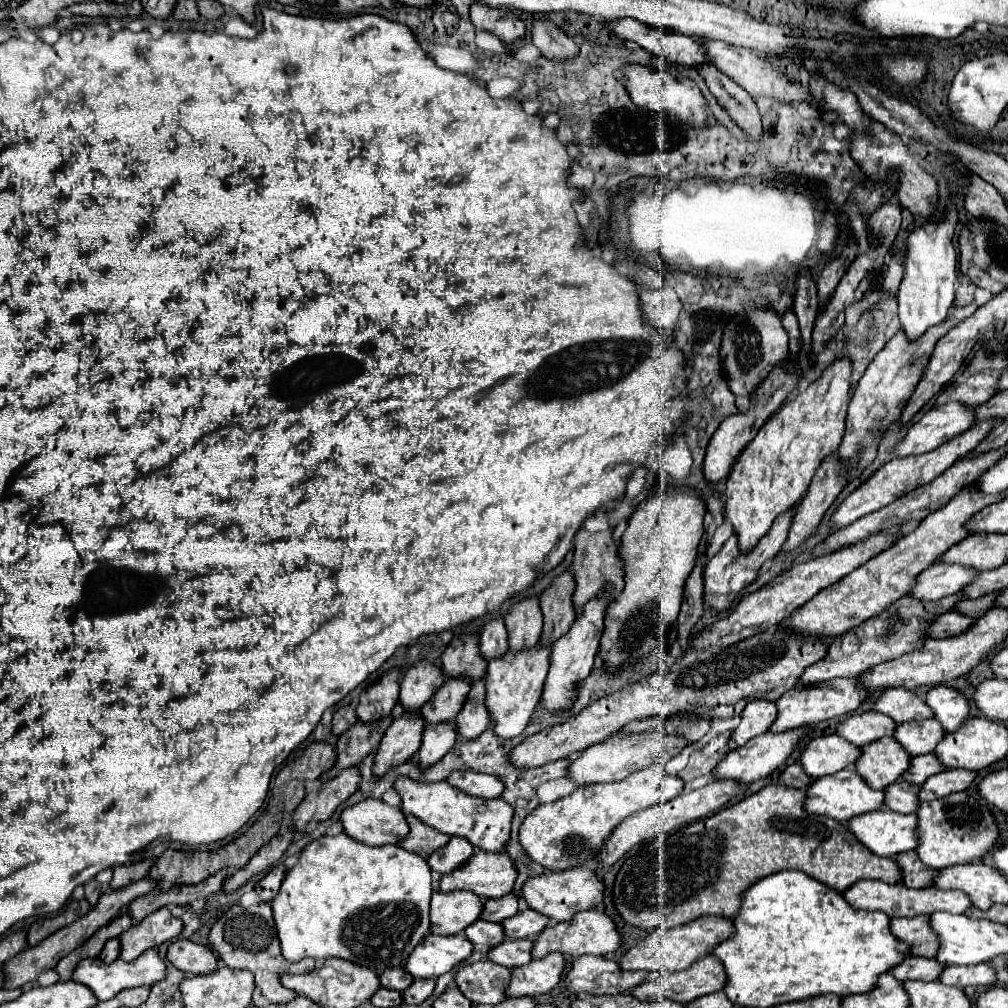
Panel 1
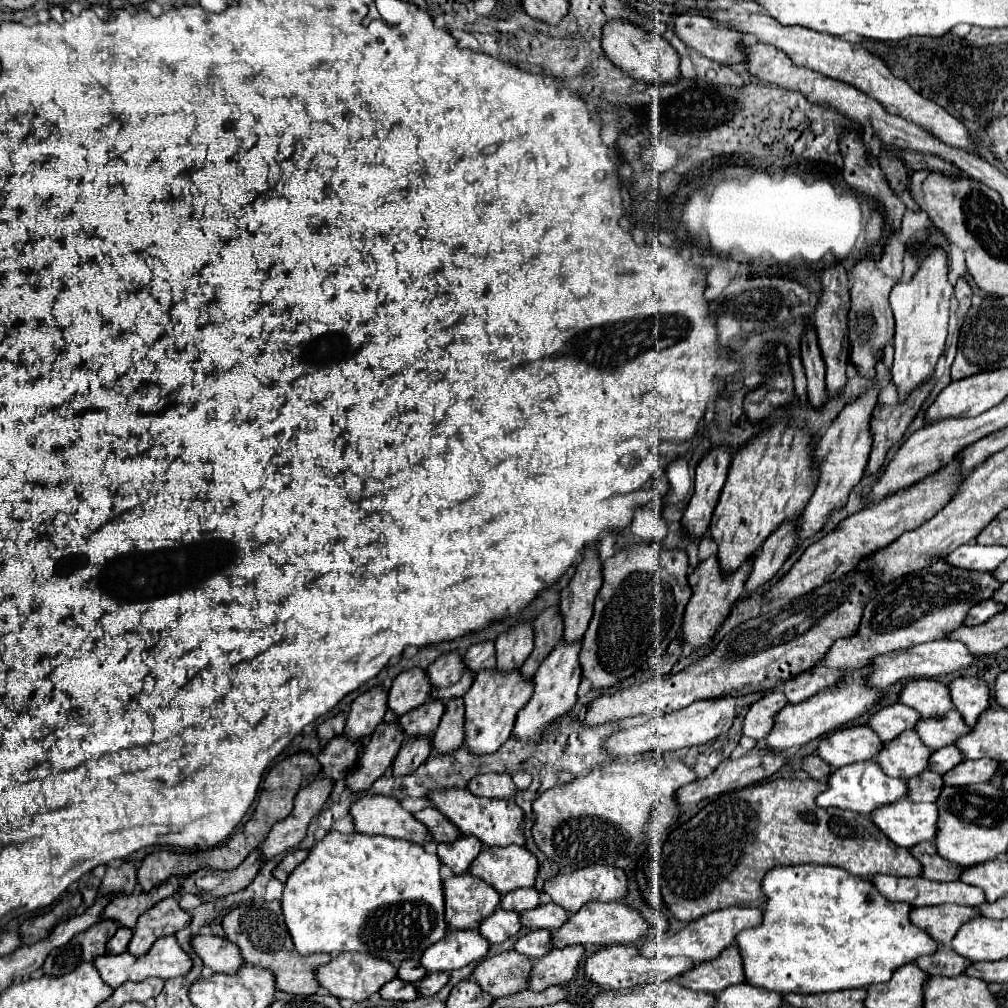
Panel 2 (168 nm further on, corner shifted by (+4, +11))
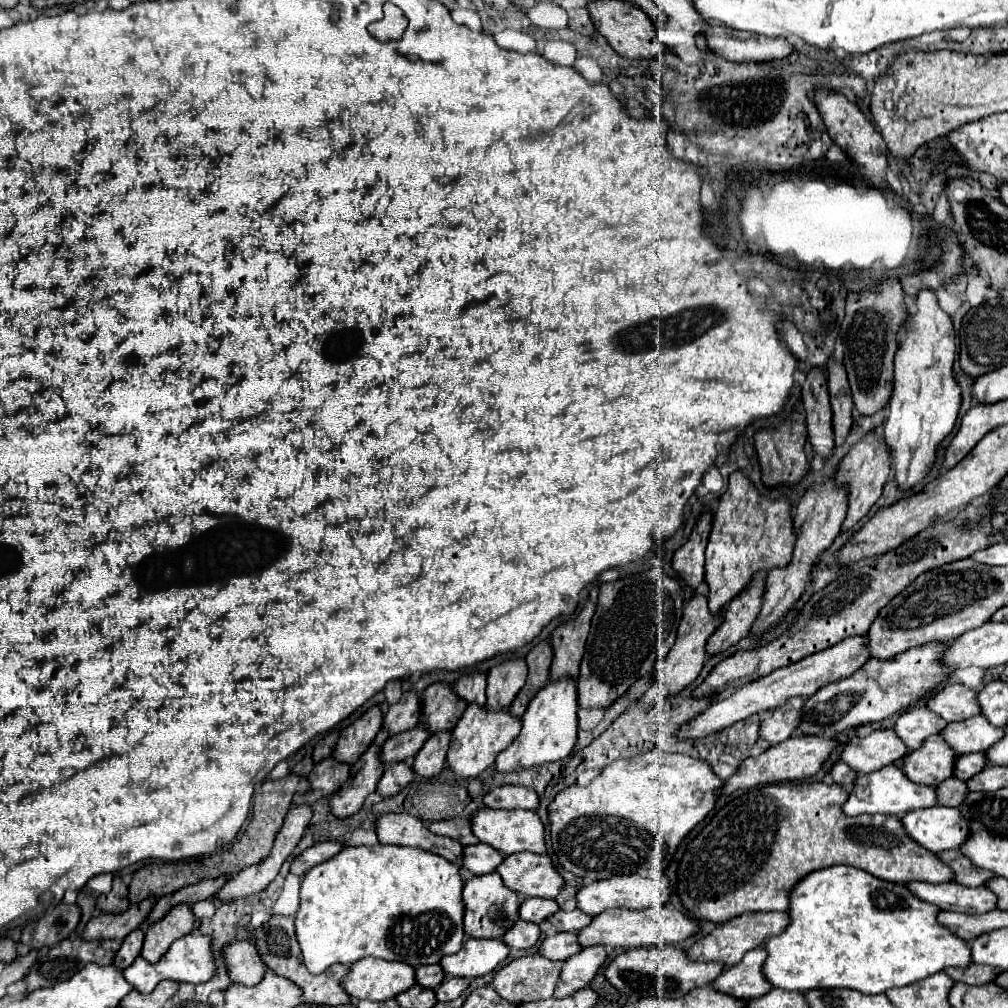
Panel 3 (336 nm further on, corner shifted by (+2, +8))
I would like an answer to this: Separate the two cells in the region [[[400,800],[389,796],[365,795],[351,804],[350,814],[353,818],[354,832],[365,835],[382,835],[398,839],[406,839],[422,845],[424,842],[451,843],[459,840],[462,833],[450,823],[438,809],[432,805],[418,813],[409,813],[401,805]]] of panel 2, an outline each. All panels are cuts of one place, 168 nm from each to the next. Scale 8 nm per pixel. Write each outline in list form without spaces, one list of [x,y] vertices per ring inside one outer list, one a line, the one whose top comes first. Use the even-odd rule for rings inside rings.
[[[365,795],[351,804],[350,814],[353,818],[354,832],[365,835],[382,835],[398,839],[406,839],[422,845],[424,842],[431,842],[432,835],[415,816],[406,811],[401,805],[400,800],[389,796]]]
[[[432,805],[425,807],[422,811],[414,813],[415,819],[425,825],[429,834],[432,835],[432,841],[435,843],[451,843],[459,840],[462,833],[450,823],[438,809]]]

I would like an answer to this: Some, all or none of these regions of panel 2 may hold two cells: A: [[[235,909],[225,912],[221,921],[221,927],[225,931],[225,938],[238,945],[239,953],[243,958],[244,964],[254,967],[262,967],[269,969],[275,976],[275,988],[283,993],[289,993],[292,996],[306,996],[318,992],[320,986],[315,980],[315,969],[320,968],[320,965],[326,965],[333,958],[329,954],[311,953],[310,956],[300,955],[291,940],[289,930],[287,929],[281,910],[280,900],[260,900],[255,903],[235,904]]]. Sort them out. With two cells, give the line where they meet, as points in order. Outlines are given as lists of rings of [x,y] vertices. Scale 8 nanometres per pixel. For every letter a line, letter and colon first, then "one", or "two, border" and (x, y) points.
A: one

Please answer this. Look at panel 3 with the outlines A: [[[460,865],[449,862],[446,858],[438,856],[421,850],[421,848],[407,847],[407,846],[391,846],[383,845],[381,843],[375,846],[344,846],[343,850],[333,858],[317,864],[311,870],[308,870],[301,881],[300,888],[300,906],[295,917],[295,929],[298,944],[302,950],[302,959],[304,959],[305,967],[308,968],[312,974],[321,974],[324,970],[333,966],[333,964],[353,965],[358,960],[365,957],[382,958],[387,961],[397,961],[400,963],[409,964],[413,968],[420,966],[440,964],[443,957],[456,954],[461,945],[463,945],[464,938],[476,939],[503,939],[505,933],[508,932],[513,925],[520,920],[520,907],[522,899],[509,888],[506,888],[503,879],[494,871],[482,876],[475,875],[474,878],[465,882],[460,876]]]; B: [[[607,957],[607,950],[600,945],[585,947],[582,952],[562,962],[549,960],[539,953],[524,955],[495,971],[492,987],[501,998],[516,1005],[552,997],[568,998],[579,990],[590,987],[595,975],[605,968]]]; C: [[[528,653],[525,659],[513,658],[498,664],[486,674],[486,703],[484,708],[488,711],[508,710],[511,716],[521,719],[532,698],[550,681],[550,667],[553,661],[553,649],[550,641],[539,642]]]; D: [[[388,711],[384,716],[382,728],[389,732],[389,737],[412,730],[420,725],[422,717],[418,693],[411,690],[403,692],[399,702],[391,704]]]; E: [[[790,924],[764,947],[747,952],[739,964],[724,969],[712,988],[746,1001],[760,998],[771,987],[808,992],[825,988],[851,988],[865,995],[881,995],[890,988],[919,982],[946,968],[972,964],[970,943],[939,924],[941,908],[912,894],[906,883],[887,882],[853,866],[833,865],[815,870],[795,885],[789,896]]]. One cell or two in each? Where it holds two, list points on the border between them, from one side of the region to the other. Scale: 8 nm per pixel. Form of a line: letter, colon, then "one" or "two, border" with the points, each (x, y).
A: two, border (464, 883), (461, 895), (463, 900), (463, 929), (466, 936)
B: two, border (561, 962), (559, 978), (553, 993), (554, 996)
C: two, border (525, 659), (527, 672), (524, 683), (508, 709)
D: one
E: two, border (765, 947), (765, 961), (761, 967), (761, 974), (771, 986)

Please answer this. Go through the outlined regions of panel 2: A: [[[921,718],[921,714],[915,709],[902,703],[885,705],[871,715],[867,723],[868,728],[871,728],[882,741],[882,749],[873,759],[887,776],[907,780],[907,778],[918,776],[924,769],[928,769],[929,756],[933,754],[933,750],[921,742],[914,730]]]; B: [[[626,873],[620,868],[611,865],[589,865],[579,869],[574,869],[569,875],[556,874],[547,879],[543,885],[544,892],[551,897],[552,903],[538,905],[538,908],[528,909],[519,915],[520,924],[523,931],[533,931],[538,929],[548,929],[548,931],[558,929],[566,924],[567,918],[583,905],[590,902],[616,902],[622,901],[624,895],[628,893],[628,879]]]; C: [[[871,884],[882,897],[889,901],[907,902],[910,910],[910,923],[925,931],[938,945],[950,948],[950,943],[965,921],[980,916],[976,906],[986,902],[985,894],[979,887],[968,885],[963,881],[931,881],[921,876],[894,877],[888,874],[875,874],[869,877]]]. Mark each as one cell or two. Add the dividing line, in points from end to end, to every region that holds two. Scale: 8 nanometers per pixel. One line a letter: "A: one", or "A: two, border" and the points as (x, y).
A: two, border (913, 730), (906, 729), (893, 739), (882, 742)
B: one
C: two, border (912, 908), (944, 903), (968, 905), (975, 908)

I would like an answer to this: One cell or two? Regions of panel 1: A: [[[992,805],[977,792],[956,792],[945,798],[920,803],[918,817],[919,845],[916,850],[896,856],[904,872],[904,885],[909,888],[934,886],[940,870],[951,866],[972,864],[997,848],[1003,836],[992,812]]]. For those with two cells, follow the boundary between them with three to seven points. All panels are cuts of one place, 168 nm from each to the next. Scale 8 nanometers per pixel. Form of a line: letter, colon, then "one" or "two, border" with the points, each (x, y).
A: two, border (916, 850), (918, 857), (924, 863), (939, 871)

